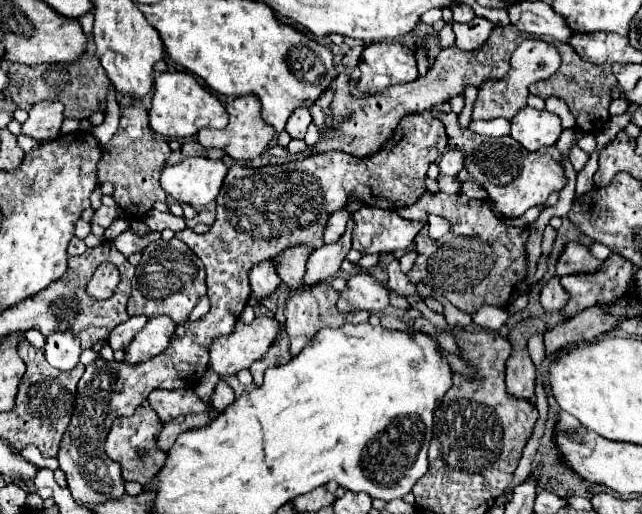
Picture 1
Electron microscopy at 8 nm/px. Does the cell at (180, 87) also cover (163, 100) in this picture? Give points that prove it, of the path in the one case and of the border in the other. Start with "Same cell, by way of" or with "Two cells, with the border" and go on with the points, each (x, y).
Same cell, by way of (174, 96)

